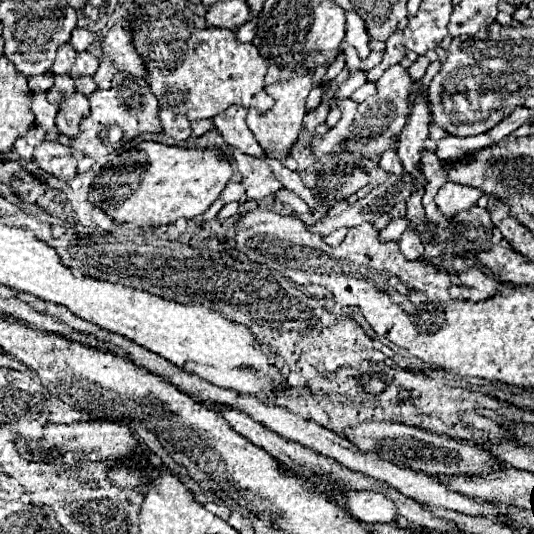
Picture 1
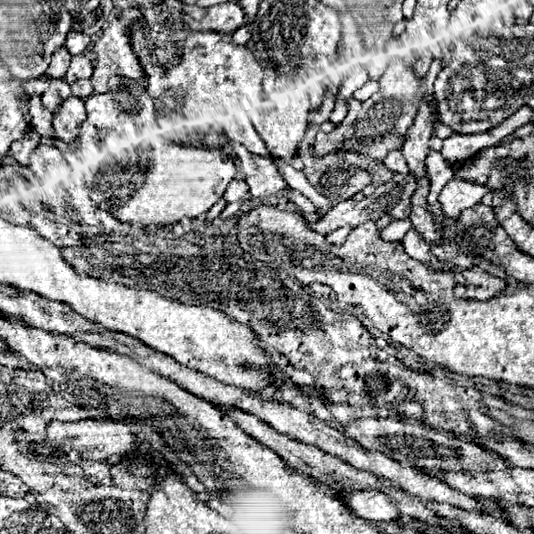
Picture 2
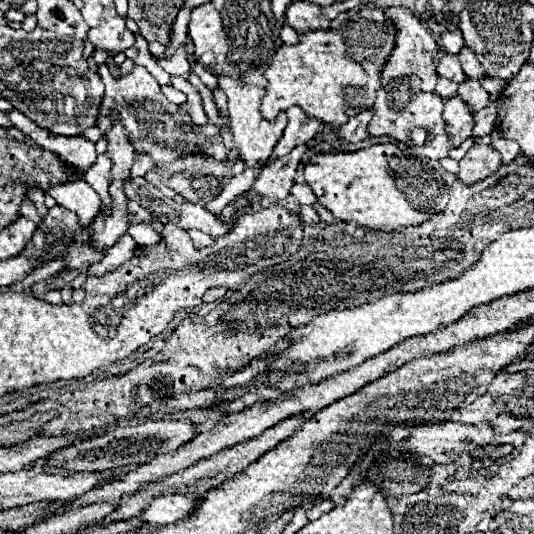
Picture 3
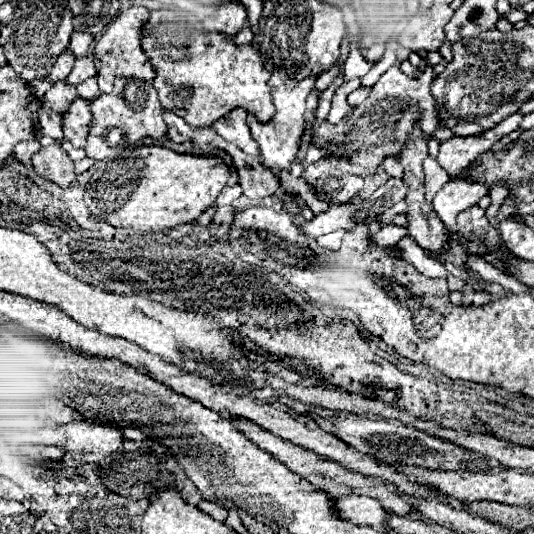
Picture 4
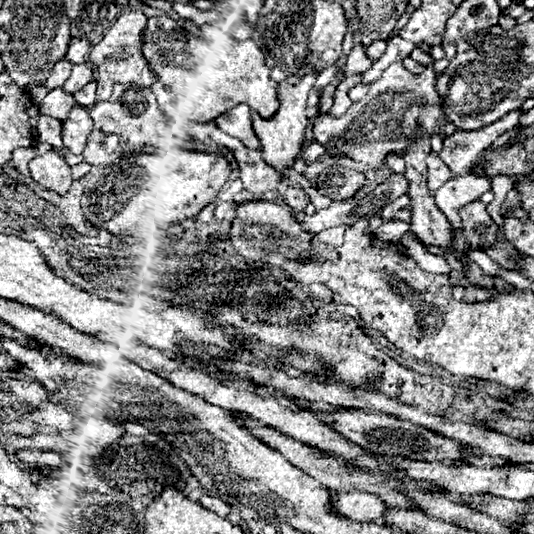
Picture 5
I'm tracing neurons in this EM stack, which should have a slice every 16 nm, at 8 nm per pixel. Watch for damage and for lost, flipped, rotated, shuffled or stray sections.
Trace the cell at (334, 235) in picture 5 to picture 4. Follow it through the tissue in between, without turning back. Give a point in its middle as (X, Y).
(333, 241)

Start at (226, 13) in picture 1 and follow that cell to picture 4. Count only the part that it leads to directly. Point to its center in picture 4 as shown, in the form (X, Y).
(230, 17)

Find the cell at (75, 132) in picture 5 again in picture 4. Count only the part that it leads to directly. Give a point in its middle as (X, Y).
(76, 122)

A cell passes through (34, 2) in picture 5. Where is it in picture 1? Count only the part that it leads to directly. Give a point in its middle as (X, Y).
(36, 18)

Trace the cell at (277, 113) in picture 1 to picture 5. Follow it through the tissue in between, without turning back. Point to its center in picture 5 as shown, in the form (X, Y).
(280, 137)

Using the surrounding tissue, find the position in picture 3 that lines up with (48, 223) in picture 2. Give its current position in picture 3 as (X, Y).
(489, 225)

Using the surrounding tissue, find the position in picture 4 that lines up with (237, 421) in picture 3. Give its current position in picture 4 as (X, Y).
(296, 421)

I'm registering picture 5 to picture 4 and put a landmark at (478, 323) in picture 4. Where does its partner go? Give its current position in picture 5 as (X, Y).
(480, 318)

